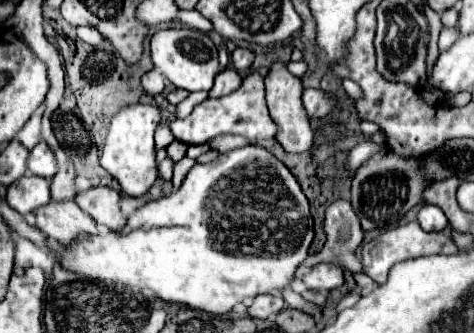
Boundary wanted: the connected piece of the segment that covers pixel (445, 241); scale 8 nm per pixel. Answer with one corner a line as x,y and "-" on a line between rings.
416,221
400,225
396,229
384,231
378,237
374,237
372,241
362,245
362,271
372,277
376,283
384,283
388,277
388,271
394,263
404,261
404,259
414,259
414,257
424,257
424,255
452,255
458,253
458,247
452,243
450,235
440,231
440,233
426,233

